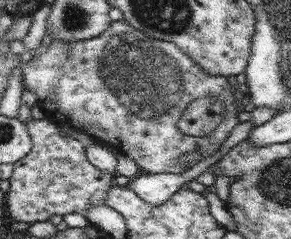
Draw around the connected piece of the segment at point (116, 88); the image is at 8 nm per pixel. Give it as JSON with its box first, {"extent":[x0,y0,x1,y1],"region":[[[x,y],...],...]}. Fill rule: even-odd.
{"extent":[21,20,242,173],"region":[[[124,20],[112,21],[111,25],[108,27],[108,30],[105,30],[102,34],[88,40],[79,40],[67,43],[58,39],[54,39],[53,41],[49,42],[46,52],[32,57],[32,59],[28,61],[25,66],[22,65],[21,67],[26,88],[30,92],[36,94],[37,99],[39,100],[38,105],[41,109],[43,109],[45,117],[54,120],[57,124],[68,124],[71,128],[83,130],[83,132],[87,133],[89,136],[102,139],[102,142],[106,142],[106,144],[110,144],[110,146],[118,148],[118,150],[120,150],[120,154],[127,155],[131,160],[136,162],[140,173],[184,173],[186,172],[186,168],[180,164],[180,159],[182,159],[186,153],[194,153],[194,151],[198,151],[198,153],[202,153],[202,157],[204,158],[214,155],[214,153],[216,153],[218,149],[223,146],[223,143],[228,136],[230,136],[232,128],[241,123],[241,120],[239,119],[239,111],[242,104],[236,99],[236,97],[234,97],[234,94],[232,93],[234,86],[230,84],[225,76],[212,76],[211,74],[208,74],[195,60],[192,60],[192,58],[190,58],[187,54],[184,54],[184,52],[182,52],[176,46],[176,44],[165,40],[158,40],[146,34],[139,34],[134,27],[131,27]],[[203,96],[220,97],[224,101],[224,120],[216,127],[216,130],[212,134],[204,138],[185,137],[177,127],[177,122],[180,120],[180,115],[184,112],[184,109],[188,106],[188,104],[190,104],[193,100]]]}

